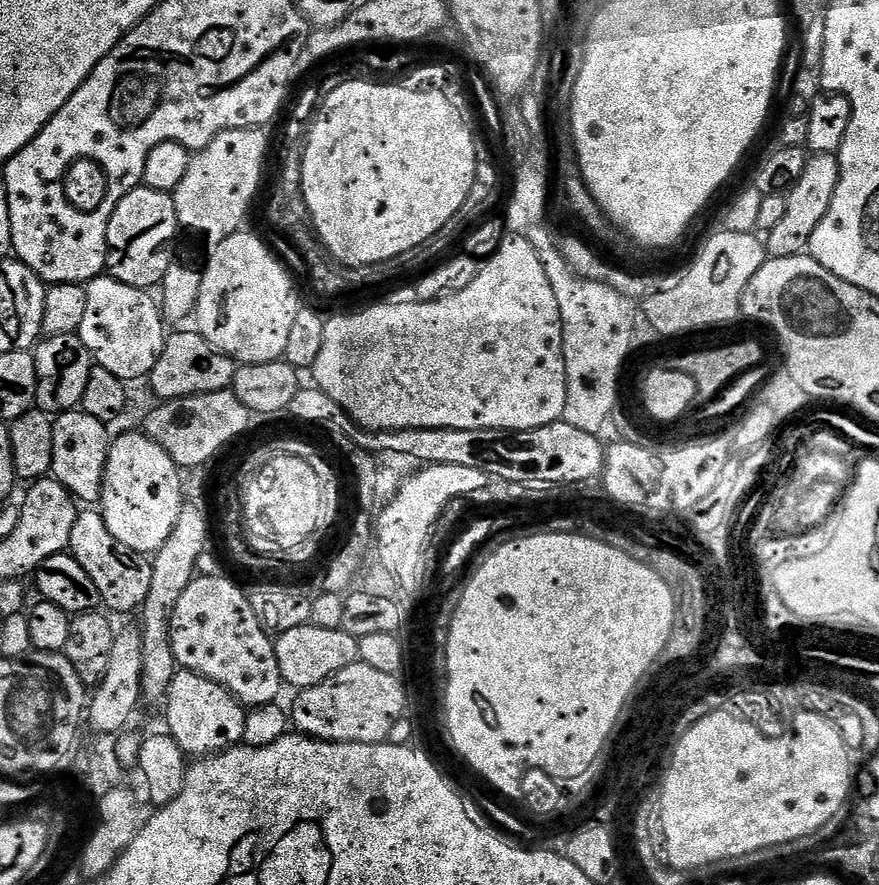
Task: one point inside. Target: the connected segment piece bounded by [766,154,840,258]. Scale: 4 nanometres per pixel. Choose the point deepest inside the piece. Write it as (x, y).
(808, 202)

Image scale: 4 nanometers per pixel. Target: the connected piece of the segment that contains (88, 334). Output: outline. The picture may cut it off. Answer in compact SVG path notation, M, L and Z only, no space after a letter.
M110 274L96 277L89 280L87 285L88 297L86 298L86 314L82 318L82 326L78 335L82 342L89 348L95 363L104 367L122 381L148 376L154 370L158 358L164 349L166 339L166 321L162 315L162 308L159 303L151 300L149 293L143 288L126 286L118 282Z

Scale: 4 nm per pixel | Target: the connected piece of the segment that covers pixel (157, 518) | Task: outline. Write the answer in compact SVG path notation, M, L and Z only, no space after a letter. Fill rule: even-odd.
M137 430L117 436L108 449L108 466L102 485L102 511L110 534L130 550L155 554L174 534L174 528L184 509L186 491L180 485L181 469L143 431Z

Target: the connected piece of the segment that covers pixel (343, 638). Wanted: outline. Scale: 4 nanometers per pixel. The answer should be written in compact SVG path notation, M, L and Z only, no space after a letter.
M311 622L302 626L294 626L294 630L286 630L275 637L278 664L284 674L285 685L299 690L318 686L318 682L326 682L338 670L346 670L346 666L360 660L360 641L351 636L347 630L339 628L323 628Z

